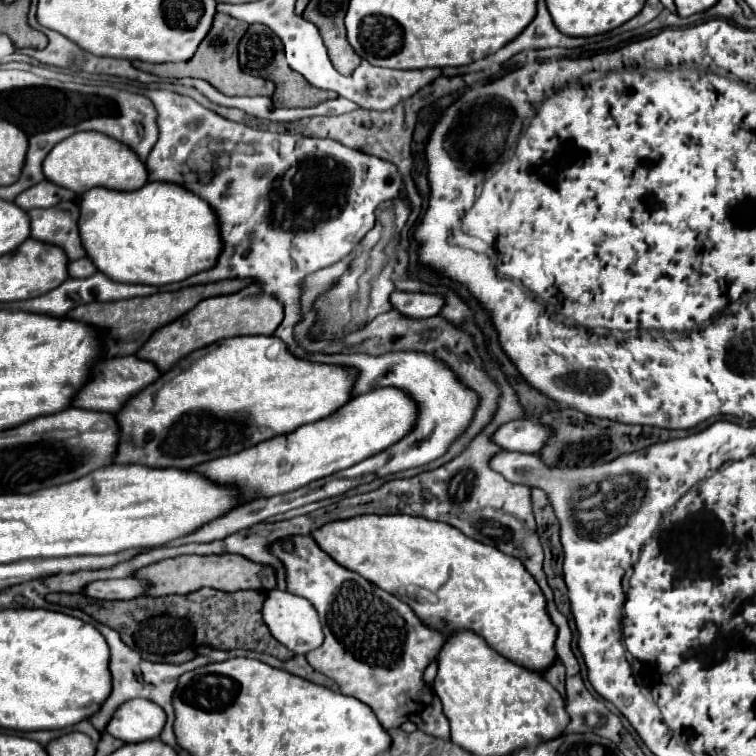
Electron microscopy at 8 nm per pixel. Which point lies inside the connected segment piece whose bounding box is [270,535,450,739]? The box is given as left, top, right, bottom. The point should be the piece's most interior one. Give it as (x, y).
(376, 649)

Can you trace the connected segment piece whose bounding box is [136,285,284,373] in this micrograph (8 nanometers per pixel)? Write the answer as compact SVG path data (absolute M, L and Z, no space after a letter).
M248 285L232 295L210 297L198 303L188 313L184 313L182 317L178 317L176 321L156 329L152 337L136 351L136 355L144 361L154 363L160 373L166 373L188 353L202 349L210 343L216 343L220 339L238 337L238 335L272 335L276 327L282 323L282 317L284 317L282 303L266 295L260 285Z

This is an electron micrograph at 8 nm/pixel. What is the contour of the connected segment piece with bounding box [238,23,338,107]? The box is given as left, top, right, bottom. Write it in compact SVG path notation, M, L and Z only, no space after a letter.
M260 23L250 25L246 35L240 39L238 51L240 51L240 67L242 67L244 73L274 81L276 91L272 95L272 101L274 101L276 107L314 107L314 105L318 105L322 101L338 97L334 91L322 91L322 89L312 87L300 73L292 71L288 67L288 63L286 63L282 41L278 39L276 33L266 29L266 25L260 25Z

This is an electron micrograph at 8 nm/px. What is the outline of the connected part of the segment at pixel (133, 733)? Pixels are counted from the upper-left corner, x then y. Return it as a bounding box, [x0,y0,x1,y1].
[106,699,166,743]

